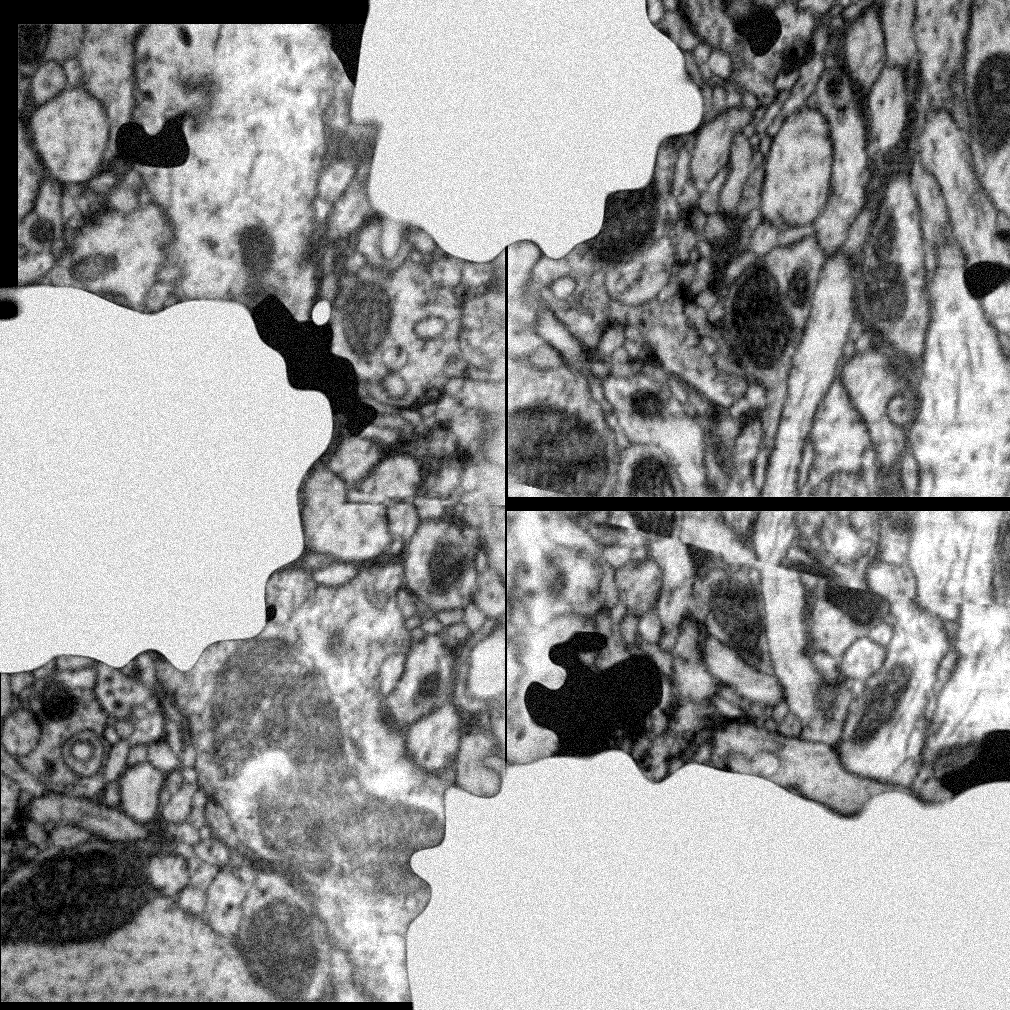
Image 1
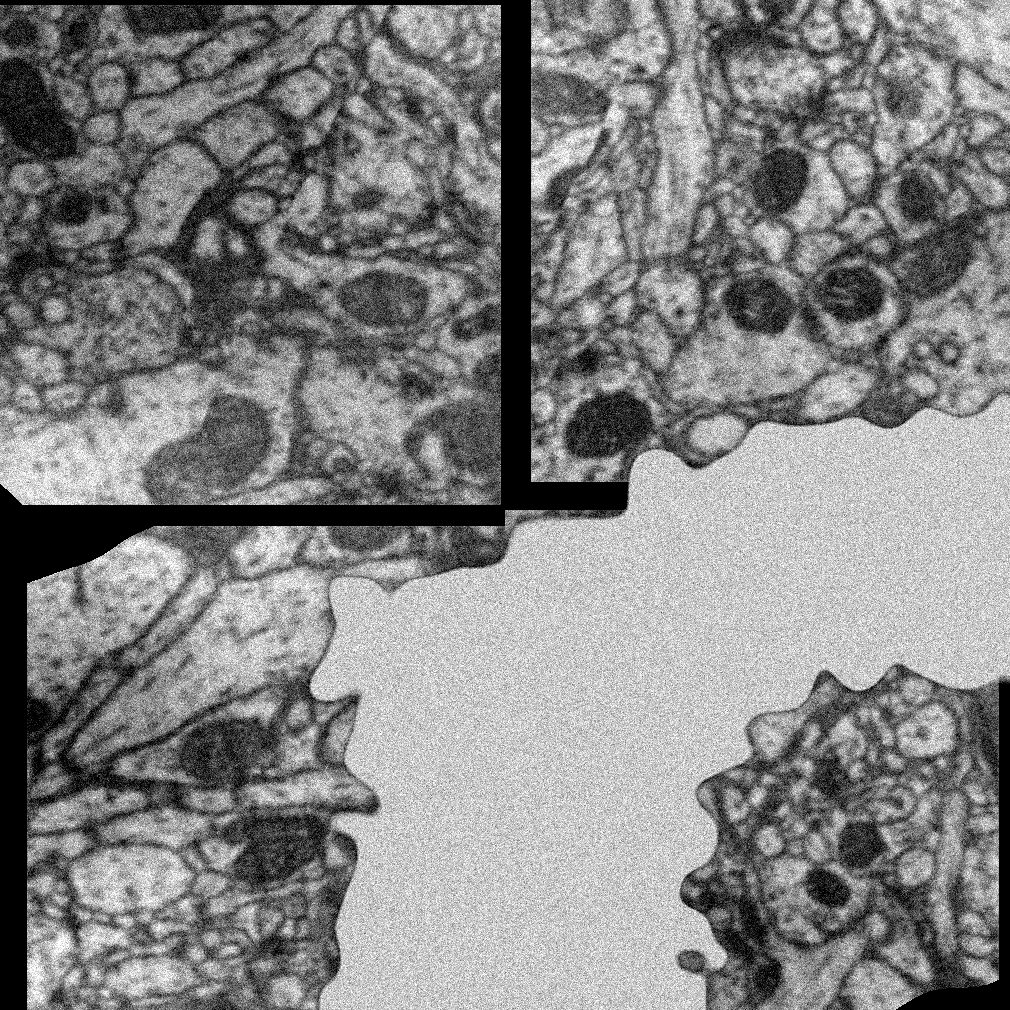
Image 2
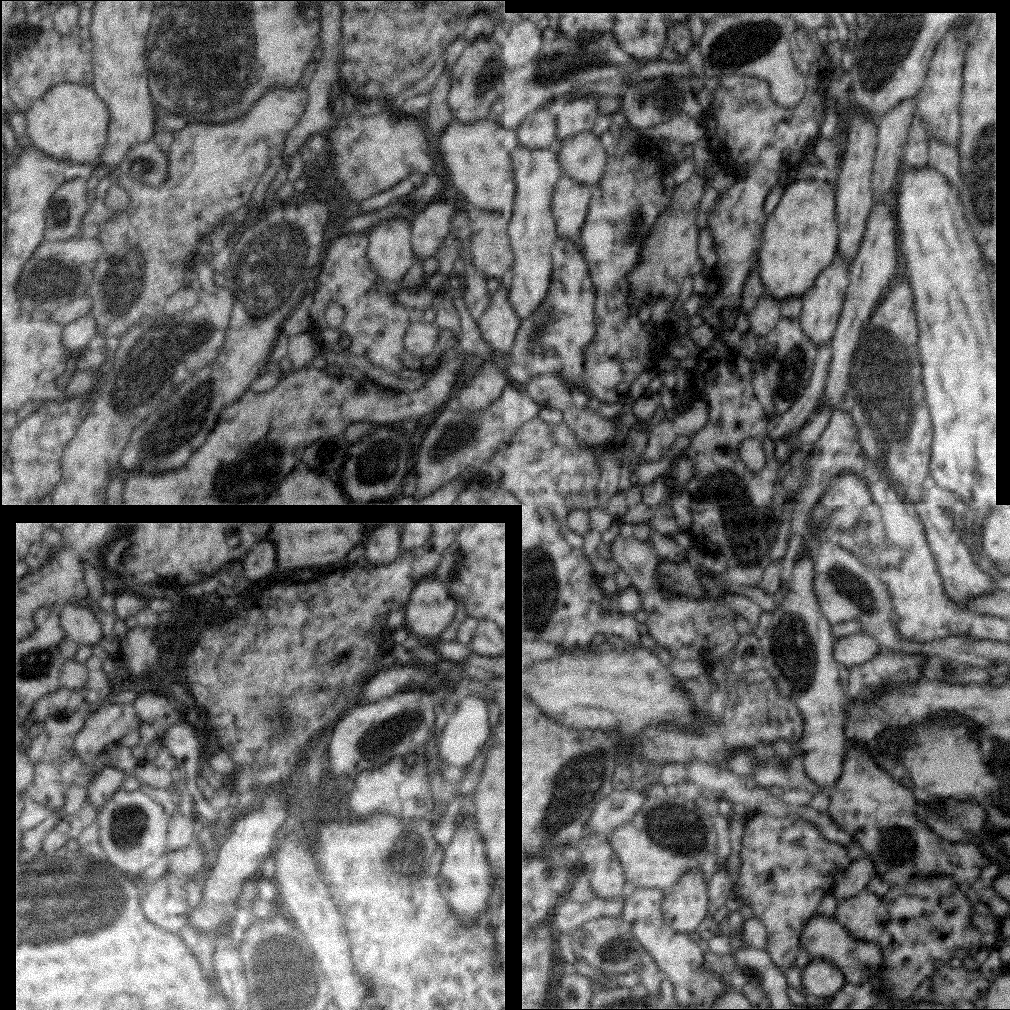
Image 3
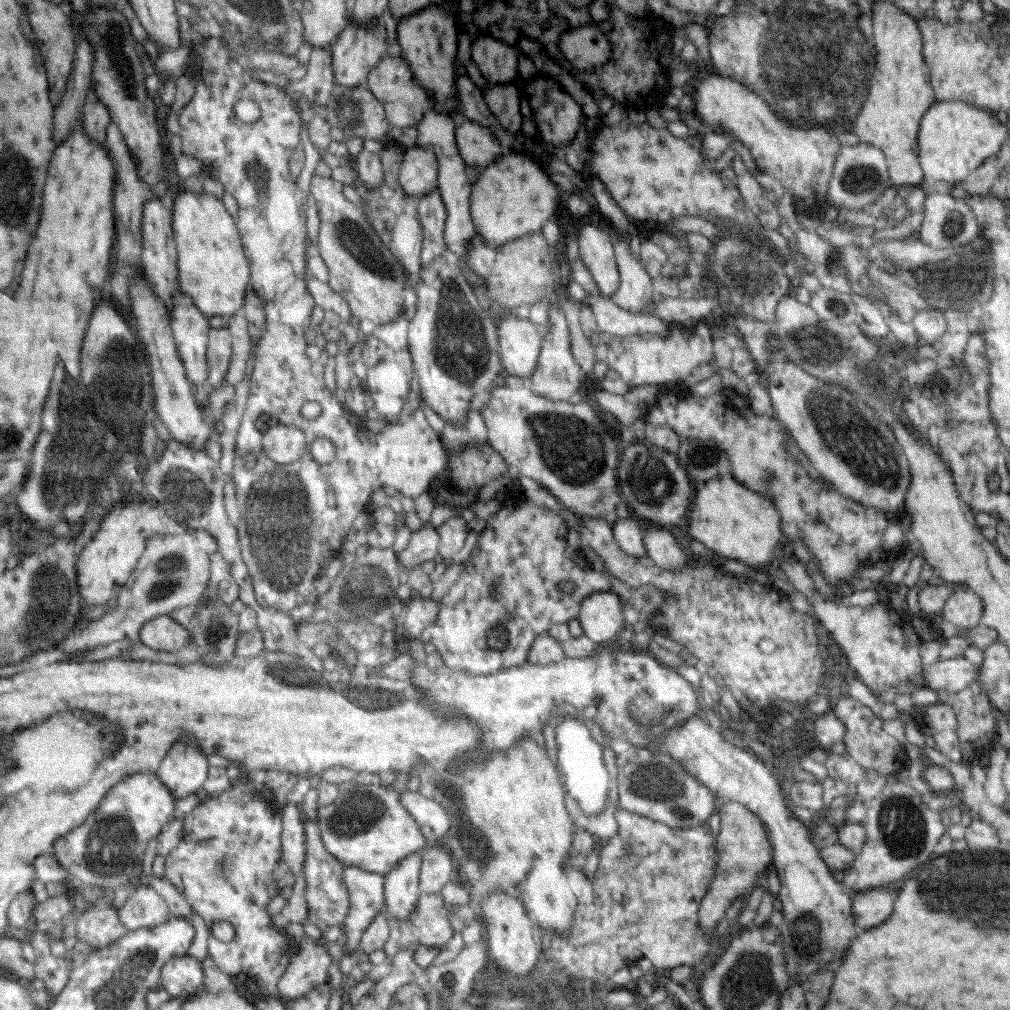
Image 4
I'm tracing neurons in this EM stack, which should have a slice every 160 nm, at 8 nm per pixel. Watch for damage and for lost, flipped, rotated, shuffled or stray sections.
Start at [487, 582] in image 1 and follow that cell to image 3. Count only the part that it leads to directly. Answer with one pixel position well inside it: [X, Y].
[489, 641]

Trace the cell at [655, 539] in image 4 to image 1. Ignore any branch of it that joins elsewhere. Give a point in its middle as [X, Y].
[403, 516]

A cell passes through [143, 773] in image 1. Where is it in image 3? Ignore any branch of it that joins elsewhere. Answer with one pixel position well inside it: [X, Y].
[133, 830]

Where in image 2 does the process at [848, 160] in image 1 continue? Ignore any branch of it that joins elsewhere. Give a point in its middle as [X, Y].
[178, 827]

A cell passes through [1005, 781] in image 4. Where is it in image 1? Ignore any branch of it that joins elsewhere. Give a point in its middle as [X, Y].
[19, 733]

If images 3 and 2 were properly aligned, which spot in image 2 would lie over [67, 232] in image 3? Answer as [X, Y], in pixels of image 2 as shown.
[428, 498]

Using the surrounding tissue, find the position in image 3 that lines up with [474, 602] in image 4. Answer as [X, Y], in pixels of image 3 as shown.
[561, 590]

